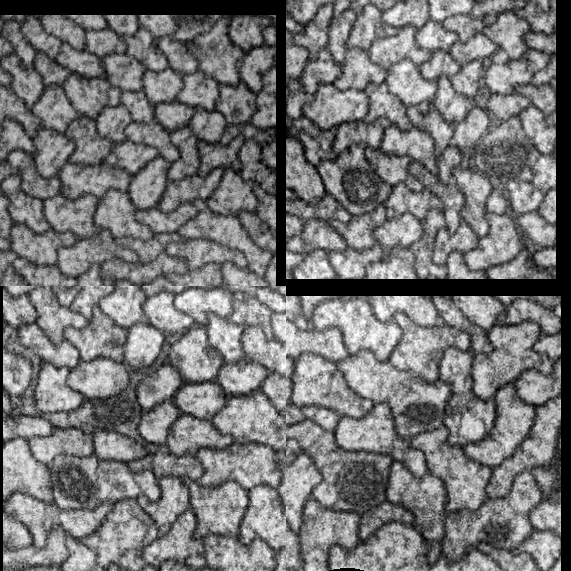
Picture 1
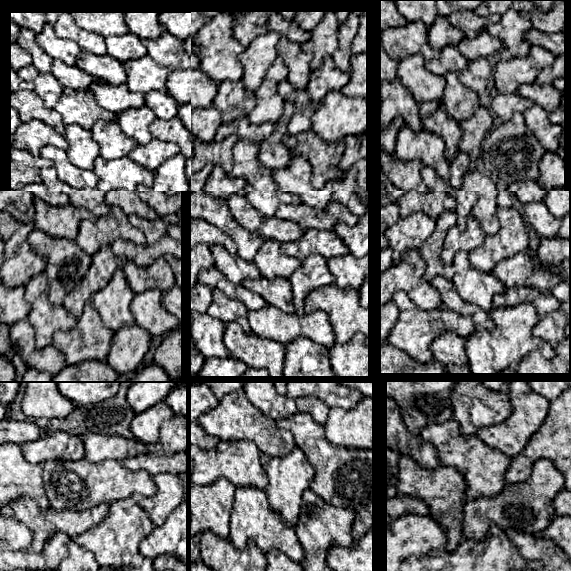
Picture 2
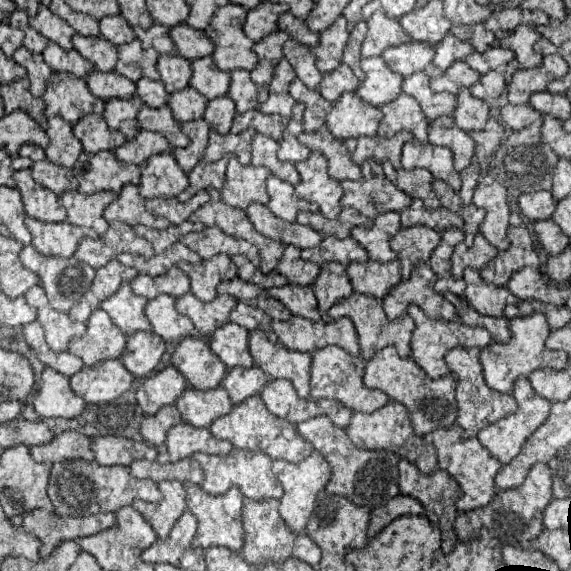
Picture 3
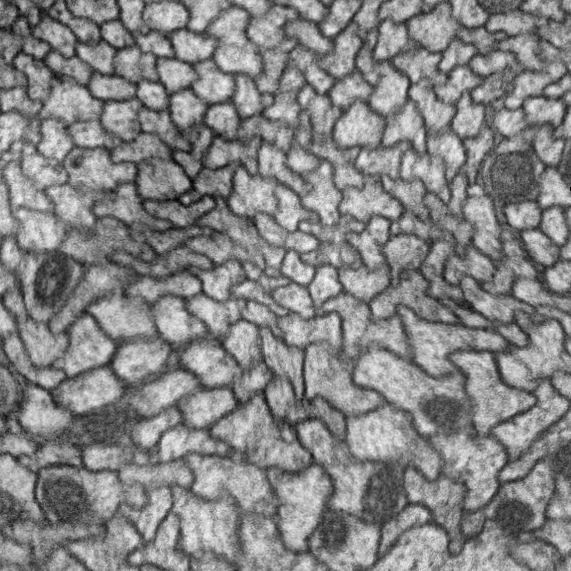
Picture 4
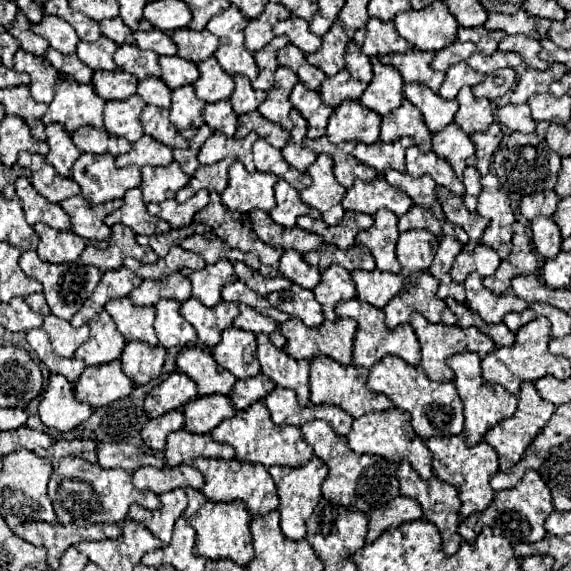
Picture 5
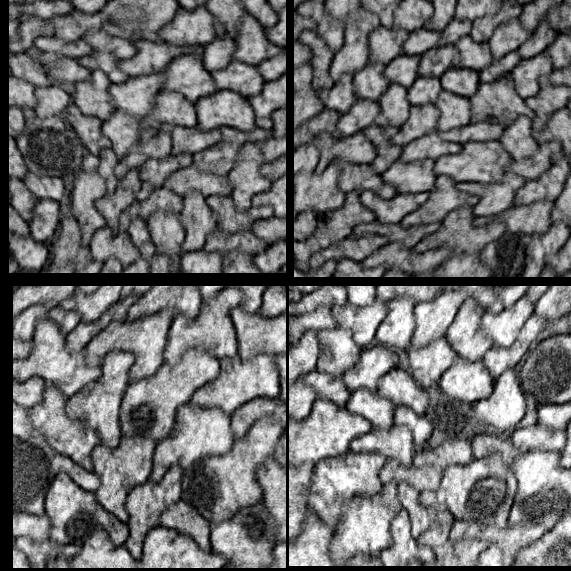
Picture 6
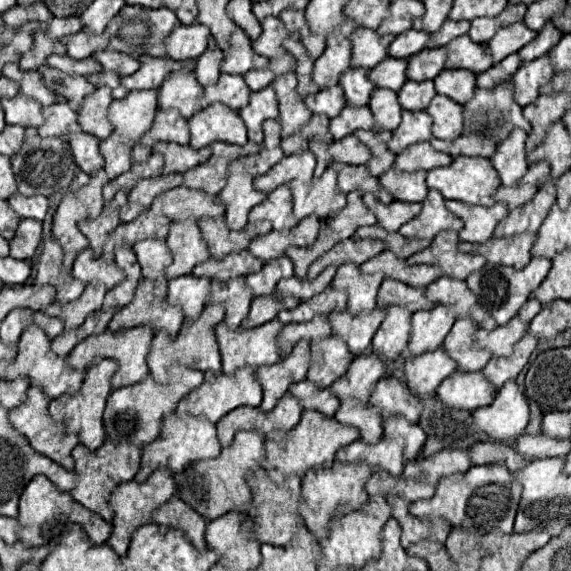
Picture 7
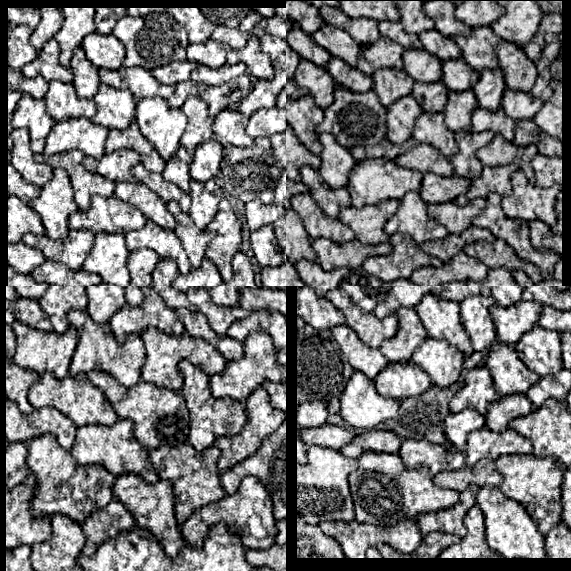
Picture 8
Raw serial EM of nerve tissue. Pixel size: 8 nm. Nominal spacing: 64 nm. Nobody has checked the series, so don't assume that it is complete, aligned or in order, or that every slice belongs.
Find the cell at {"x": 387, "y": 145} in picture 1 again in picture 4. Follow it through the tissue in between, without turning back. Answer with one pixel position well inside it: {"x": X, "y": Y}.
{"x": 434, "y": 172}

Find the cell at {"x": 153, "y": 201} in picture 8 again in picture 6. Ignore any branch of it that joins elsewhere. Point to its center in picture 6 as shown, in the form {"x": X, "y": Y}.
{"x": 155, "y": 172}

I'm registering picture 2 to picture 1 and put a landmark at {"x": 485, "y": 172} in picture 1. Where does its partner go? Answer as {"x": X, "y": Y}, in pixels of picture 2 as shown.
{"x": 490, "y": 170}

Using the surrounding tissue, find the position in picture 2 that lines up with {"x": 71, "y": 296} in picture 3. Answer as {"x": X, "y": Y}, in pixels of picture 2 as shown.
{"x": 68, "y": 288}

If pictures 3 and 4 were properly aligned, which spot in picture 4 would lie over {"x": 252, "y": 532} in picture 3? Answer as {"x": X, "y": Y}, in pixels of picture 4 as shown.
{"x": 242, "y": 537}

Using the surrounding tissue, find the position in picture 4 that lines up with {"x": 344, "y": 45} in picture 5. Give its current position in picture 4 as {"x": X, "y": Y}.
{"x": 357, "y": 49}

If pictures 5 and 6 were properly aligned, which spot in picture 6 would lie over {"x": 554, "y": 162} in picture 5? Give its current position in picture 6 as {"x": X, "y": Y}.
{"x": 22, "y": 143}

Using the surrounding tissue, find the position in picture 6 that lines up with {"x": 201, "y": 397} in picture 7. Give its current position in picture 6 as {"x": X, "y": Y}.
{"x": 216, "y": 388}

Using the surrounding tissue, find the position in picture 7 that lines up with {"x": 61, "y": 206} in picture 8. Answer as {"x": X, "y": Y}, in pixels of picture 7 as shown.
{"x": 231, "y": 198}

